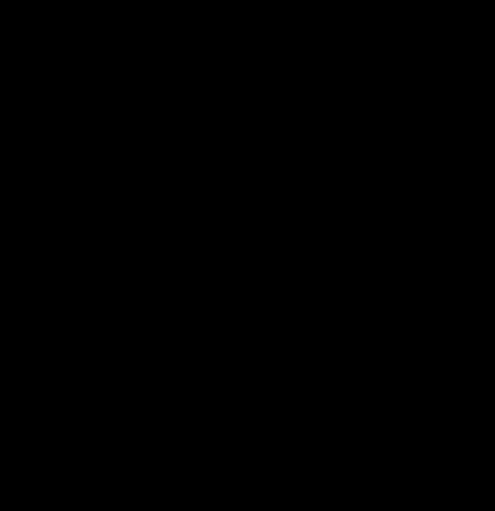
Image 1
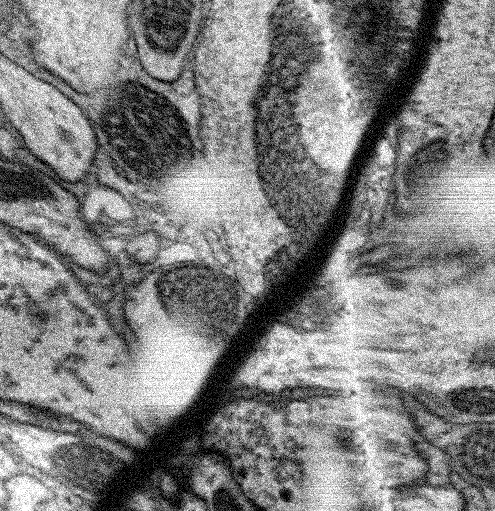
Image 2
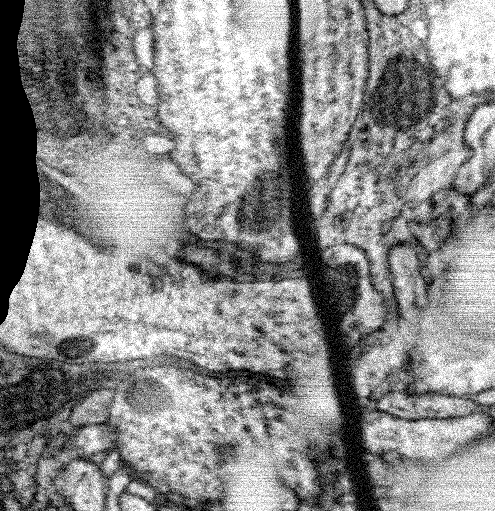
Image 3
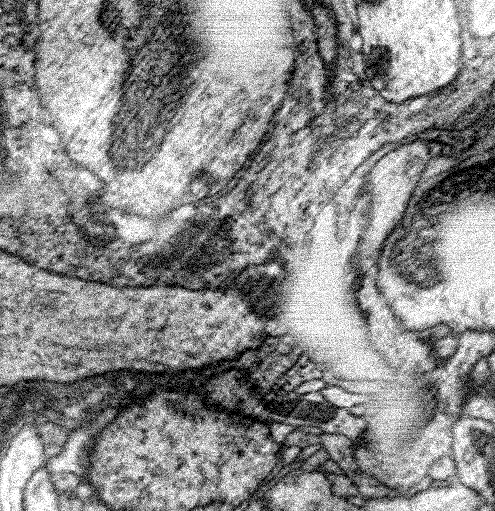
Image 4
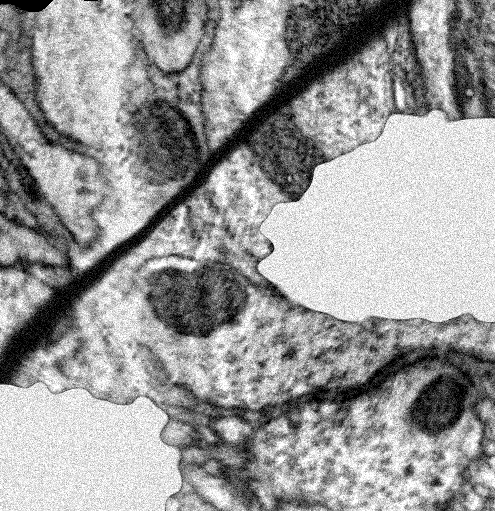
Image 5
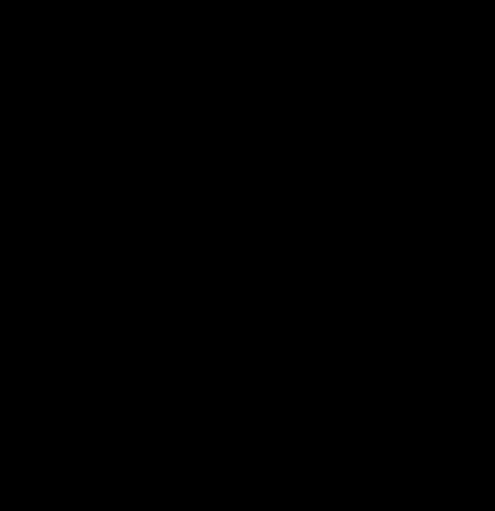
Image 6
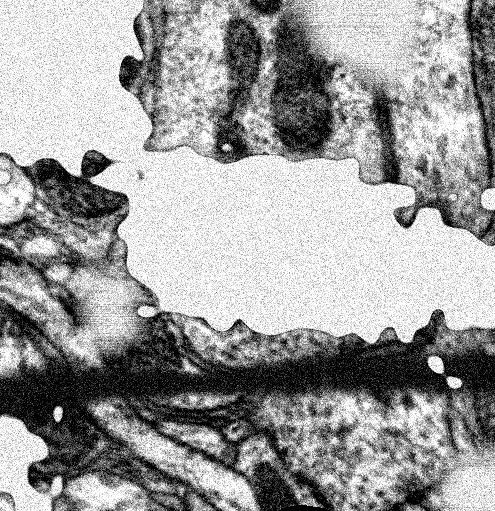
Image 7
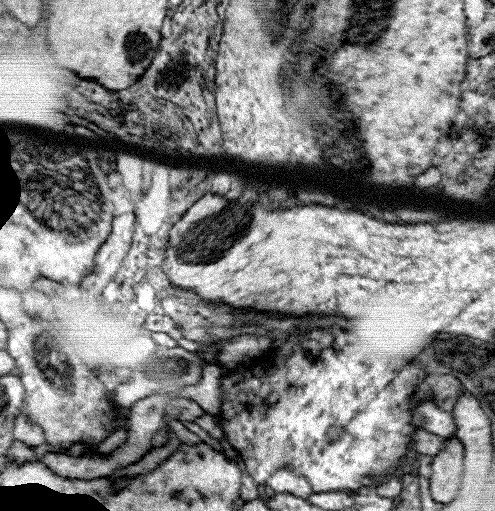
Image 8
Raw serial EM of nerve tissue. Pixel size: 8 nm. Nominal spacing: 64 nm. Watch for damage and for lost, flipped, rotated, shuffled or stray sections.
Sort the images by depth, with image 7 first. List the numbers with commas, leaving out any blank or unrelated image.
7, 2, 5, 3, 8, 4

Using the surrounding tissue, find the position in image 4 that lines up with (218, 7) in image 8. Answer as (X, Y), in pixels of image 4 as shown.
(298, 0)

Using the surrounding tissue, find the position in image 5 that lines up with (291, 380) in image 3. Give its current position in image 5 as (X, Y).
(269, 403)

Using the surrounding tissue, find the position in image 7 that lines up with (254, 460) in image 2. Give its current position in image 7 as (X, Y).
(292, 439)

